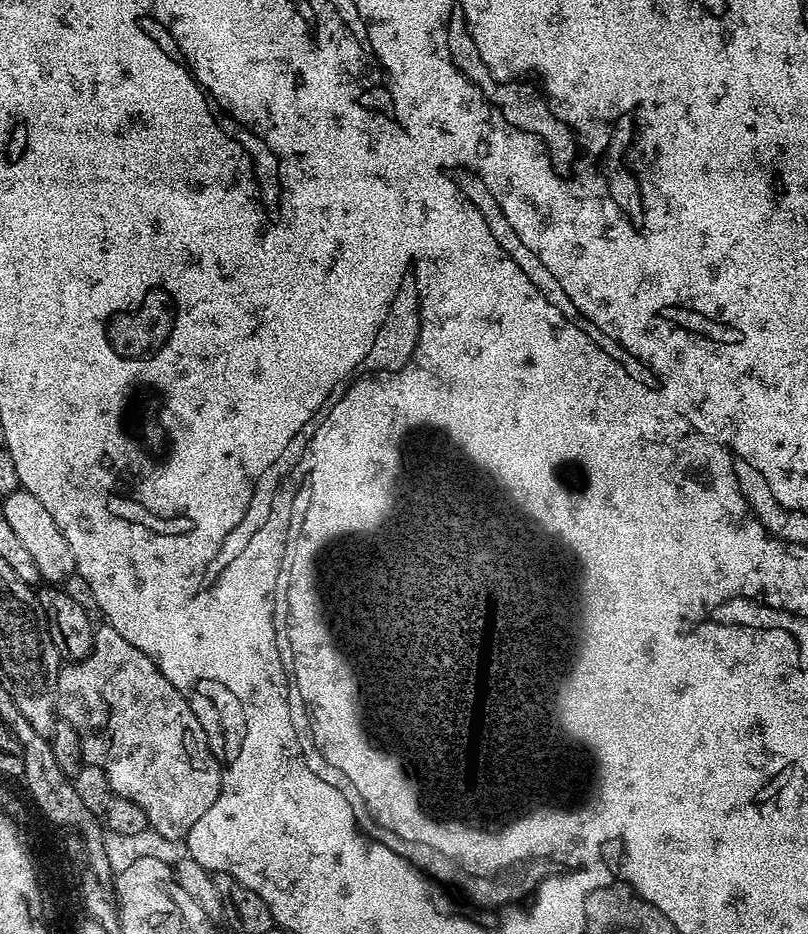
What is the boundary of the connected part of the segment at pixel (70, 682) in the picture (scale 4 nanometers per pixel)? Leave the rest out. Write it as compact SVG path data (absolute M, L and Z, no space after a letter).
M104 622L95 629L96 633L96 643L93 647L92 654L90 656L87 656L84 660L78 660L75 661L71 666L64 666L60 669L60 683L58 685L58 696L60 692L60 712L62 715L65 716L66 719L68 719L67 723L71 725L71 727L76 729L76 735L80 737L82 741L82 756L84 759L84 756L89 765L94 768L101 768L102 771L106 774L106 778L109 780L110 783L112 783L112 791L115 793L117 797L130 800L132 802L138 802L140 806L144 810L146 810L148 814L148 822L151 828L151 831L157 832L158 834L162 834L162 838L170 838L171 840L178 840L183 841L185 837L187 837L187 834L190 829L194 826L194 822L198 822L198 818L202 818L202 814L206 814L210 810L210 806L214 806L214 802L222 795L222 785L225 778L225 773L222 771L222 760L221 757L218 755L217 749L214 747L212 749L212 744L208 739L210 739L210 733L208 729L204 728L202 726L202 722L198 722L198 718L196 715L192 712L192 707L189 706L188 700L186 697L179 692L179 690L176 689L176 687L169 682L169 680L166 679L166 677L163 676L163 674L160 672L160 667L156 665L156 663L153 662L152 659L149 658L148 655L146 655L145 652L142 650L138 650L134 646L130 646L130 642L126 642L126 638L122 638L122 634L118 634L118 630L114 627L112 627L111 624Z

